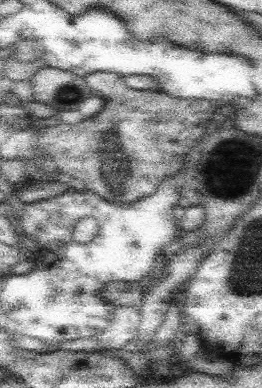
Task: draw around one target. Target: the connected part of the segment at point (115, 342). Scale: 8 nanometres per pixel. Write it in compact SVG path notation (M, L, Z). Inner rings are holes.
M136 306L117 307L105 330L96 336L101 348L121 350L127 345L132 346L138 335L141 317L140 308Z

